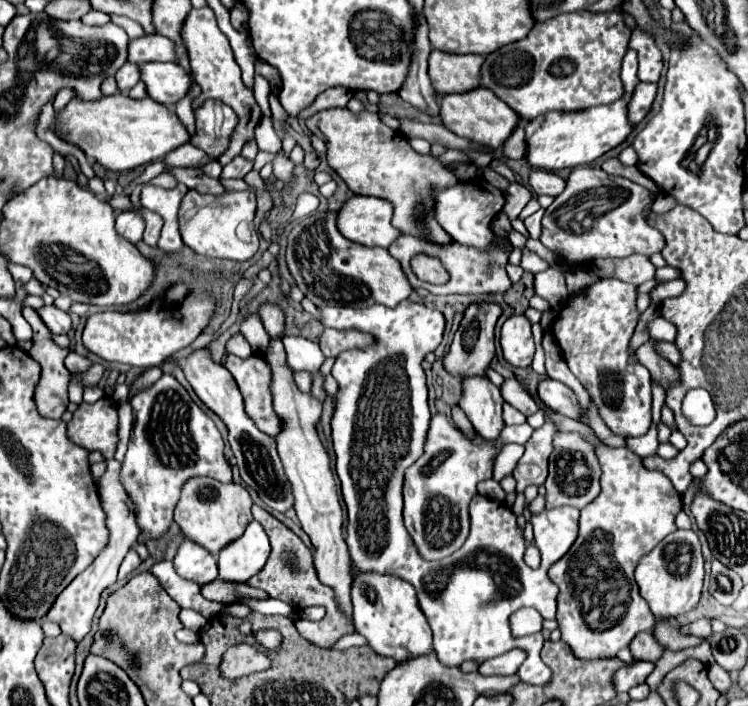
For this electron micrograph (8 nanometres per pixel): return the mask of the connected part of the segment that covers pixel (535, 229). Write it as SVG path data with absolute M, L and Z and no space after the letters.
M538 209L534 215L530 215L524 221L524 225L526 225L526 229L528 229L528 233L530 233L532 239L538 239L540 237L540 219L542 219L542 215L544 215L544 209Z

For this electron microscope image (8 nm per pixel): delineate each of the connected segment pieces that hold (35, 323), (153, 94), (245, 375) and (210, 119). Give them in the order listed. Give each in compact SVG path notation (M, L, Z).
M24 307L24 319L32 325L34 329L34 343L32 343L32 349L28 351L32 355L32 359L36 359L42 367L42 379L38 383L38 389L36 389L36 407L40 411L40 415L44 417L62 417L62 413L66 411L68 407L68 381L70 381L70 373L68 369L64 367L64 357L68 355L68 349L60 349L54 341L52 341L52 333L48 331L48 327L44 325L44 321L40 319L40 315L36 313L36 309L32 307Z
M142 63L140 65L140 79L146 85L148 97L162 103L162 105L174 105L180 97L186 95L188 87L190 87L188 73L176 63Z
M228 355L224 367L232 373L236 379L242 395L248 415L256 419L256 425L260 431L276 437L282 431L282 419L276 415L272 405L272 369L266 363L262 355L250 355L246 359L240 359L236 355Z
M206 99L202 107L194 109L196 133L190 143L202 149L210 159L218 159L226 153L230 137L236 129L236 113L230 105L218 103L216 99Z

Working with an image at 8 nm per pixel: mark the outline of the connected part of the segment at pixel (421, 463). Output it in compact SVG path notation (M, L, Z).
M436 413L430 421L428 429L428 447L424 455L406 471L406 487L404 487L404 525L416 543L418 553L426 561L436 561L458 551L468 539L470 519L468 519L468 503L476 493L476 485L482 479L492 477L492 461L498 455L500 447L506 443L524 445L532 427L528 423L516 427L504 427L500 439L496 443L484 443L480 435L468 437L460 429L448 423L448 419Z

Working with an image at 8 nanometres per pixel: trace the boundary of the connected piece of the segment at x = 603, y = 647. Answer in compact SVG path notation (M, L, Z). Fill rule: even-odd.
M556 413L548 415L556 421L560 431L578 431L594 441L602 465L602 493L580 511L578 539L548 571L550 581L560 589L556 619L562 631L562 641L572 647L576 657L614 657L620 649L628 647L640 631L652 631L656 625L656 617L640 595L634 569L666 535L676 531L674 517L682 511L682 499L664 473L646 469L642 459L630 449L606 447L596 441L590 427Z

